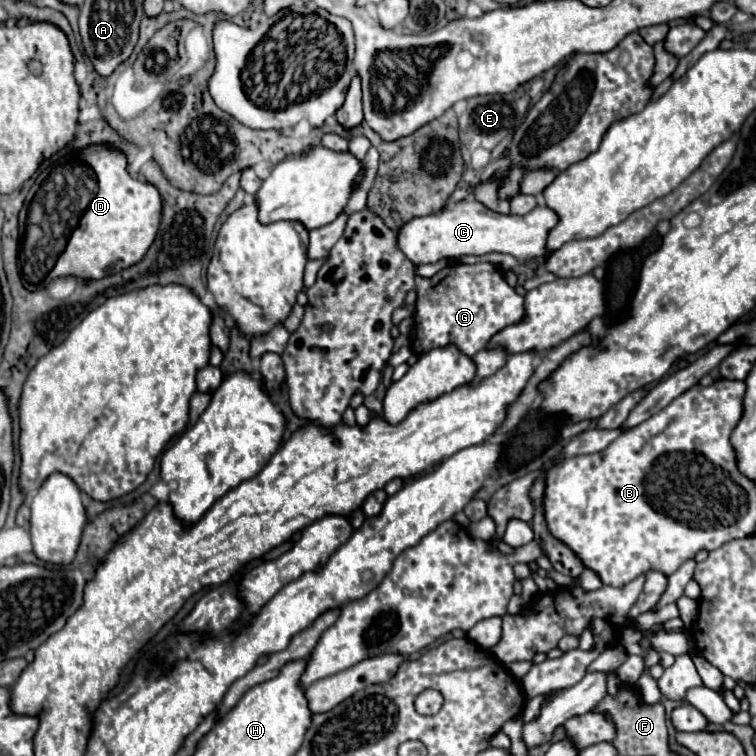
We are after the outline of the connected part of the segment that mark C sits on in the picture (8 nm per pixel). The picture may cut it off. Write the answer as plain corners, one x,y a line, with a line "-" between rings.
459,201
453,209
445,209
437,215
415,217
399,227
397,247
415,265
427,265
437,261
451,261
461,255
487,255
487,253
507,253
517,259
529,261
533,257
545,255
547,231
557,223
557,215
549,207
535,207
527,215
501,215
487,209
479,201

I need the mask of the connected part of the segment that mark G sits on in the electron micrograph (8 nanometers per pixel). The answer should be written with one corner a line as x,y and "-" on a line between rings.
491,263
449,265
433,277
415,275
415,315
411,347
417,355
431,349
455,345
467,357
479,353
491,335
523,319
523,297
503,279
499,267

